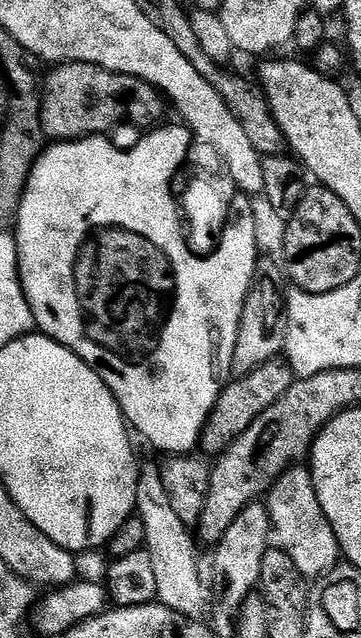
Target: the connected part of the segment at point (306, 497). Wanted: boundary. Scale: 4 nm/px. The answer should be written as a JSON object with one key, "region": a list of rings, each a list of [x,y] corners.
{"region":[[[296,465],[281,476],[265,497],[265,506],[271,518],[271,530],[281,550],[293,559],[294,565],[307,581],[322,580],[341,563],[339,542],[317,501],[317,489],[306,466]]]}

